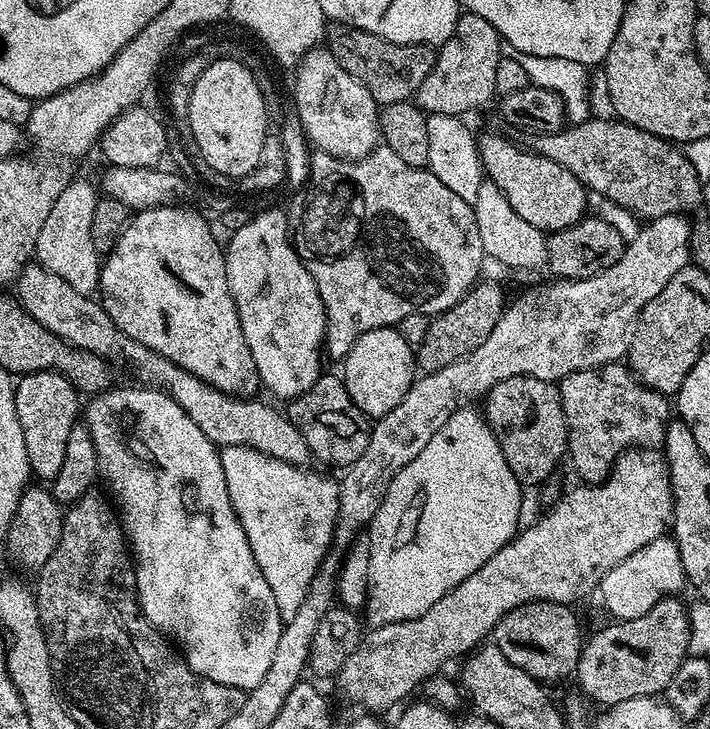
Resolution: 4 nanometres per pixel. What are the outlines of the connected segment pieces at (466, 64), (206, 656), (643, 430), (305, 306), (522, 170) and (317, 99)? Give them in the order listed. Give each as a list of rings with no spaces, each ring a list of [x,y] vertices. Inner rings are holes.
[[[464,12],[454,26],[454,34],[439,45],[436,61],[426,78],[414,89],[415,103],[426,114],[450,114],[463,117],[464,112],[480,108],[491,96],[497,95],[494,78],[502,55],[502,41],[498,30],[478,18],[478,14]]]
[[[113,386],[95,393],[89,399],[92,401],[89,404],[87,401],[83,409],[82,420],[90,430],[90,438],[94,438],[94,450],[98,454],[99,479],[103,483],[105,480],[109,490],[112,491],[111,499],[118,509],[120,523],[130,545],[131,555],[134,557],[136,598],[140,602],[140,611],[158,631],[175,641],[184,659],[199,676],[205,676],[214,682],[222,682],[222,686],[254,689],[266,676],[266,670],[270,670],[270,662],[273,661],[274,650],[277,649],[278,638],[283,632],[285,621],[281,620],[278,614],[278,602],[274,602],[274,590],[270,590],[266,578],[262,578],[262,570],[258,570],[258,562],[254,562],[254,550],[250,550],[250,542],[242,530],[242,522],[230,502],[230,490],[226,490],[226,474],[222,474],[220,448],[212,444],[210,438],[202,434],[202,430],[198,430],[194,418],[190,418],[190,414],[186,414],[186,410],[182,410],[182,406],[178,406],[178,402],[174,402],[165,392],[152,386],[139,387]]]
[[[623,363],[578,370],[559,381],[560,401],[568,427],[567,459],[586,484],[601,484],[616,459],[630,448],[663,445],[670,400],[665,393],[647,388]]]
[[[257,211],[246,226],[231,233],[227,239],[222,262],[226,266],[228,291],[236,303],[236,319],[242,334],[246,334],[246,346],[250,346],[250,354],[254,354],[254,366],[258,366],[261,385],[281,396],[284,402],[291,402],[306,394],[322,374],[320,356],[324,352],[328,319],[320,291],[314,278],[310,278],[310,270],[306,270],[296,253],[290,235],[290,220],[282,213]]]
[[[488,132],[484,137],[481,135],[478,143],[485,177],[492,180],[502,194],[506,194],[506,202],[510,202],[515,212],[530,222],[530,226],[547,234],[566,230],[584,219],[589,211],[589,189],[578,178],[574,178],[566,166],[558,166],[558,162],[542,158],[542,154],[532,151],[531,147],[519,148],[514,141],[496,132]]]
[[[324,46],[311,48],[295,72],[296,112],[313,149],[339,160],[360,160],[378,147],[381,138],[376,99],[340,65],[334,53]]]

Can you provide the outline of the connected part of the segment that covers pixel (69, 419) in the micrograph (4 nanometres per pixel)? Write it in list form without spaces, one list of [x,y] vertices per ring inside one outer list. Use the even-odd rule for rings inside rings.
[[[29,372],[21,375],[15,381],[16,409],[18,422],[22,422],[22,438],[26,438],[26,458],[33,477],[41,476],[41,481],[50,482],[62,470],[62,457],[66,455],[66,442],[70,438],[70,430],[78,423],[82,412],[81,393],[74,387],[72,381],[61,372]]]

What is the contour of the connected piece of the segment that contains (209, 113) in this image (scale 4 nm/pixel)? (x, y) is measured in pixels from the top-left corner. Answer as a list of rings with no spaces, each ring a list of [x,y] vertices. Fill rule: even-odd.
[[[243,59],[220,60],[207,66],[206,70],[194,82],[194,90],[190,96],[189,124],[194,132],[194,139],[198,142],[201,157],[213,167],[218,174],[231,178],[239,178],[250,174],[254,166],[262,158],[262,142],[270,131],[270,117],[263,102],[261,81],[244,65]]]

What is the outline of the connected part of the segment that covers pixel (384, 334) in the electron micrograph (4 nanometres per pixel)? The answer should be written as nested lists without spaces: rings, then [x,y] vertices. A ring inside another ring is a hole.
[[[399,327],[379,328],[378,330],[366,330],[358,342],[348,351],[348,355],[342,361],[342,379],[350,398],[358,410],[362,410],[369,418],[379,418],[390,414],[402,398],[410,390],[417,371],[418,361],[414,355],[413,345],[402,338]]]

